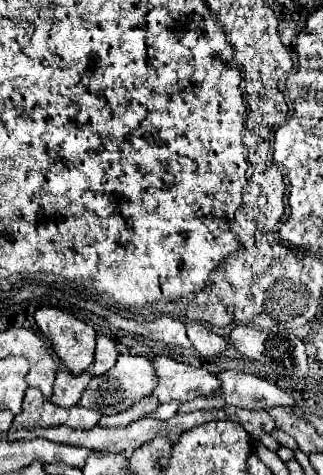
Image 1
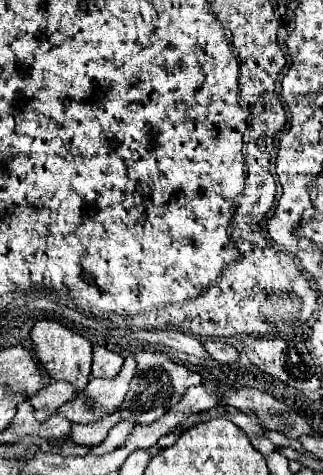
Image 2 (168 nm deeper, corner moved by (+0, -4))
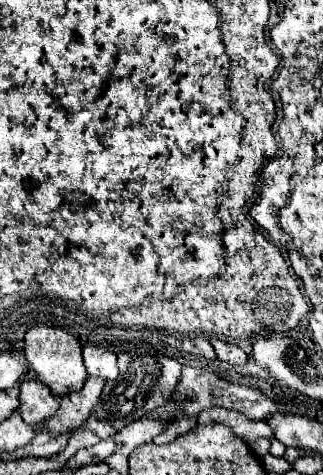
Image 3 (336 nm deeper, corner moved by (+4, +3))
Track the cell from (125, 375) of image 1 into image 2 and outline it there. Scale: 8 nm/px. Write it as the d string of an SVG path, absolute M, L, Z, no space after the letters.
M128 355L116 379L90 379L84 391L76 393L70 403L64 403L58 409L58 415L70 419L72 423L92 423L104 415L112 415L124 401L134 373L136 361L132 355Z

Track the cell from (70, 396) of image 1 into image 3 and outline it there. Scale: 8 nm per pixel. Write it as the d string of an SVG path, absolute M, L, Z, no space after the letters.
M40 380L20 382L20 408L26 424L40 424L48 420L60 406L60 396L54 396L50 388Z

